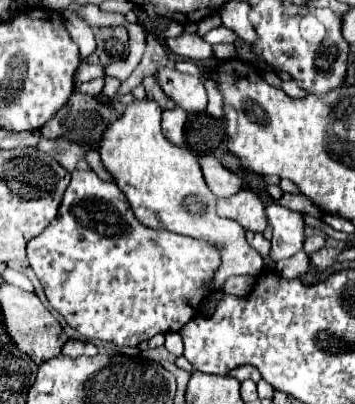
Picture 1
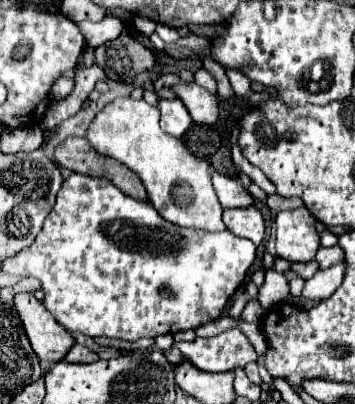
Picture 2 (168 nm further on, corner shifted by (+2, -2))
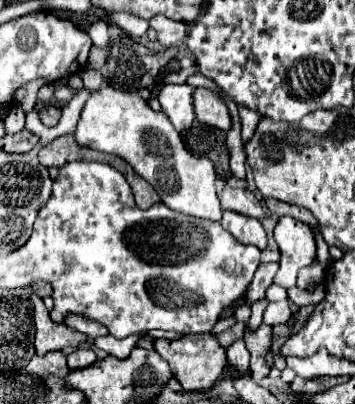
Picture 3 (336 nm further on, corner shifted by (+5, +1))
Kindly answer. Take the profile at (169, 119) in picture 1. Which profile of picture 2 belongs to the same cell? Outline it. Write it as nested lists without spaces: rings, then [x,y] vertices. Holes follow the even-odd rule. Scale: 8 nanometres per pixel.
[[[179,98],[159,100],[159,110],[161,110],[161,128],[177,138],[181,138],[193,124],[185,104]]]

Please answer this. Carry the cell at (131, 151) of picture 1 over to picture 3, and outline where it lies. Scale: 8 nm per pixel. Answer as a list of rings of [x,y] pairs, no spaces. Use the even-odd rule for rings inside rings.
[[[114,87],[92,93],[82,109],[82,117],[78,121],[74,137],[76,143],[82,147],[108,151],[128,161],[140,177],[150,181],[162,203],[172,211],[210,221],[222,219],[222,207],[214,185],[216,171],[212,161],[208,157],[192,155],[184,147],[180,133],[174,129],[168,117],[164,113],[152,111],[138,93],[118,91]]]

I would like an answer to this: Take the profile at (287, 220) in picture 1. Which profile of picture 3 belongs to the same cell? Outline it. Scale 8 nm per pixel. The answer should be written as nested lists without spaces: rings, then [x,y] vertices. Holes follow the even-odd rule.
[[[280,217],[274,227],[274,239],[280,247],[280,271],[274,283],[290,289],[296,285],[296,275],[302,267],[308,267],[316,257],[314,233],[308,225],[292,217]]]

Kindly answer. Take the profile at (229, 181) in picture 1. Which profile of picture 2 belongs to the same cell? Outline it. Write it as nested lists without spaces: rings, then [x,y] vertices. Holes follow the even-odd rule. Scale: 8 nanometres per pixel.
[[[213,172],[213,186],[223,208],[247,208],[253,204],[251,194],[235,178],[227,178],[219,172]]]

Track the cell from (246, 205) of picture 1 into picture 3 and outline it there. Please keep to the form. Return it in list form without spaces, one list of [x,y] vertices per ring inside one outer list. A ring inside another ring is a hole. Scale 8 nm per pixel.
[[[224,211],[224,217],[222,217],[220,225],[226,231],[230,231],[242,243],[256,245],[258,249],[266,247],[266,231],[264,231],[264,227],[262,227],[262,223],[258,219],[244,217],[242,213]]]

